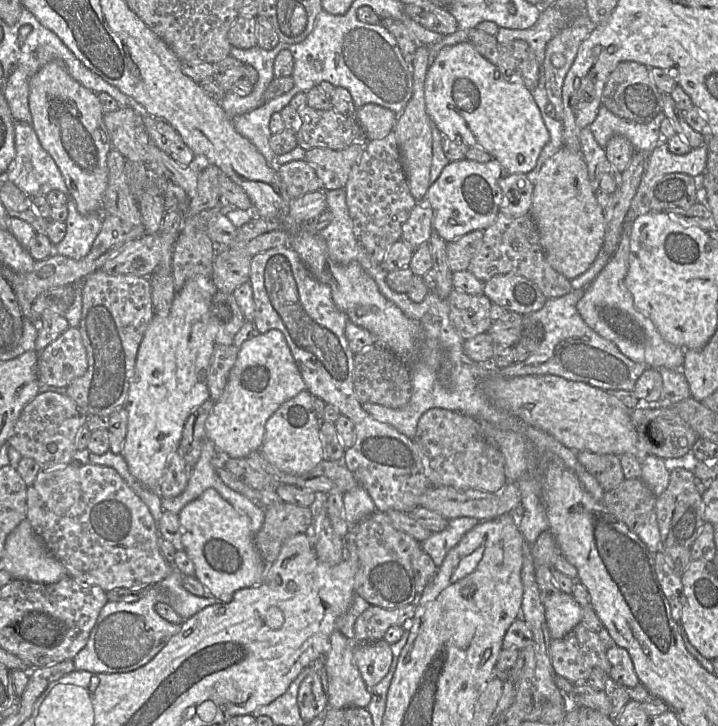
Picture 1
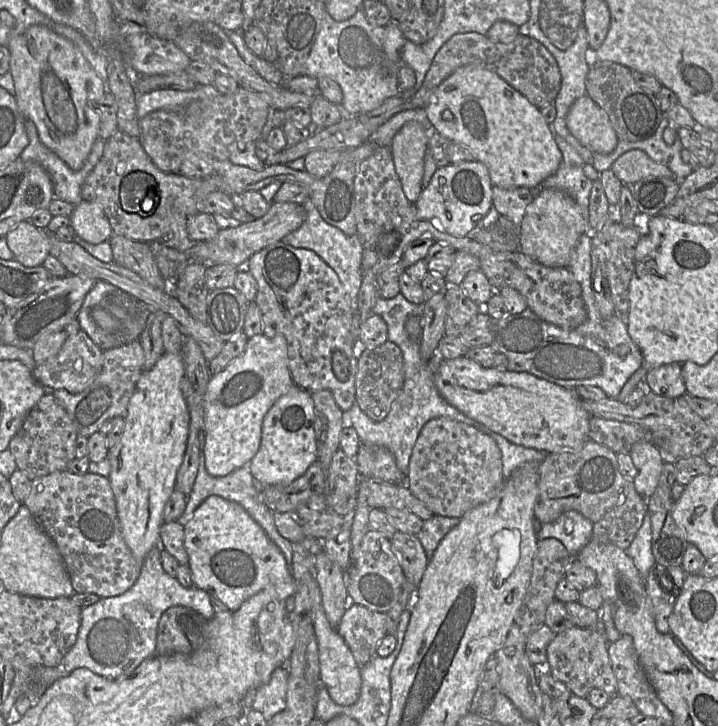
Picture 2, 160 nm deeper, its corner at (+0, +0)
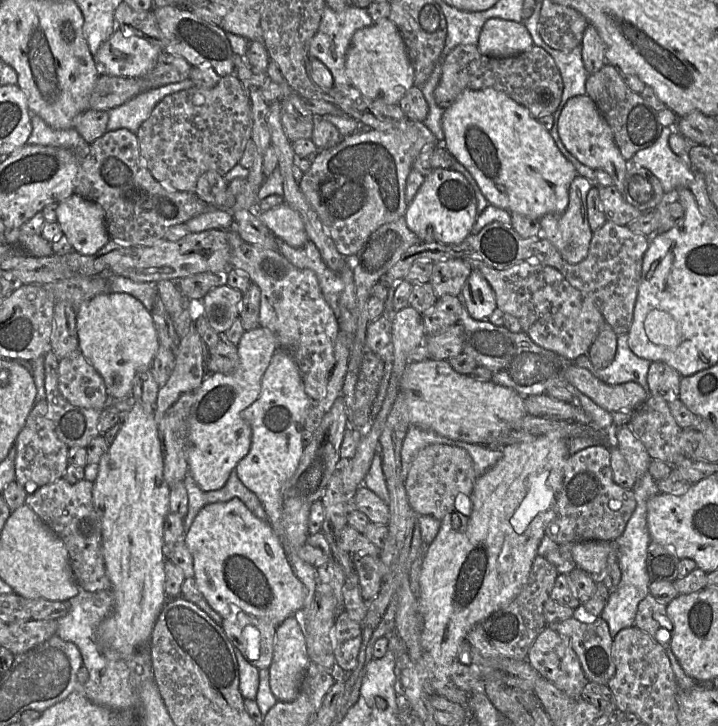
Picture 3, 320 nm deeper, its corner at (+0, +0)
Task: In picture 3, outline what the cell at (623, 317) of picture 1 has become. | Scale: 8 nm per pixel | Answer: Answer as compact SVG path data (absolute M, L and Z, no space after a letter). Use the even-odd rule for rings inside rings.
M588 94L577 95L567 101L559 118L558 132L566 149L573 156L593 170L607 172L618 191L623 193L627 161L614 140L610 125Z

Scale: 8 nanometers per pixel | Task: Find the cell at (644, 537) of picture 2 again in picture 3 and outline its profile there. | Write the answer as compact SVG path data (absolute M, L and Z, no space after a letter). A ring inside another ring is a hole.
M646 472L632 488L636 508L628 520L624 532L615 541L621 569L621 580L617 589L610 593L608 602L600 617L607 622L610 635L614 637L624 628L635 627L635 617L639 603L649 594L650 578L646 568L647 548L651 537L647 525L647 501L660 493L656 481Z

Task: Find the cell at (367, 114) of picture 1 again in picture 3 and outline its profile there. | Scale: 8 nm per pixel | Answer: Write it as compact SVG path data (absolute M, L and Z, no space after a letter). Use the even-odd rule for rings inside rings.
M494 88L467 89L445 109L442 125L445 147L472 174L490 204L538 219L548 213L560 214L566 211L570 185L579 174L574 165L561 153L550 131L527 107Z

